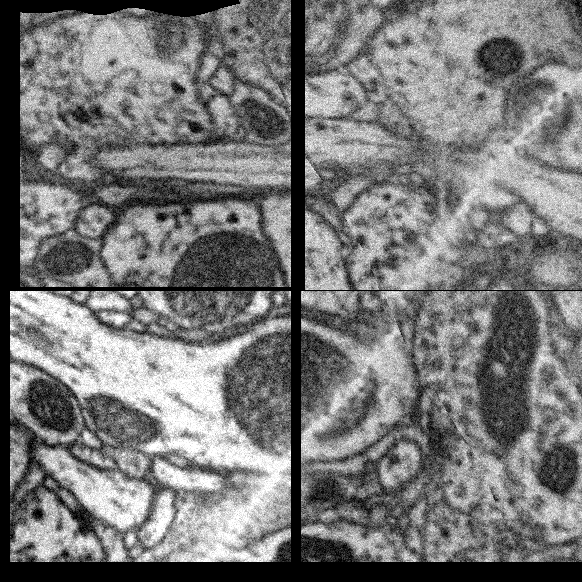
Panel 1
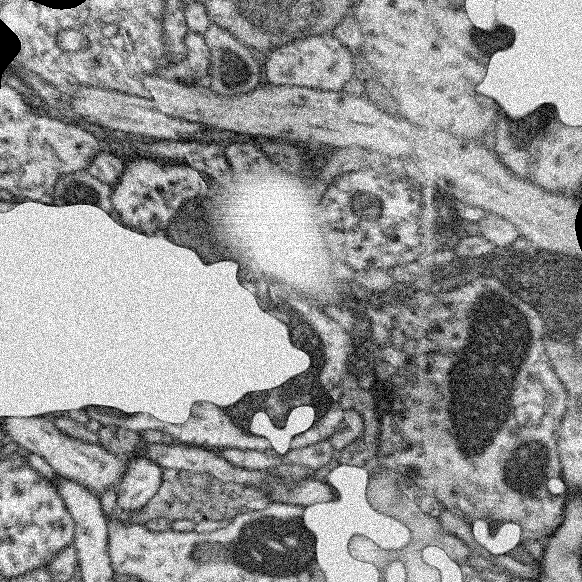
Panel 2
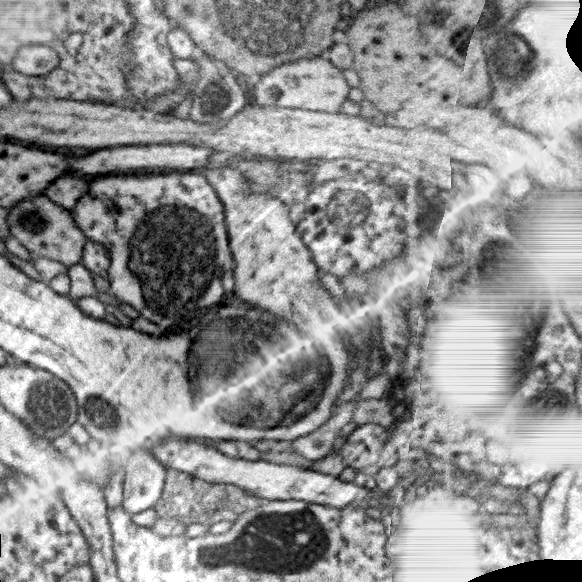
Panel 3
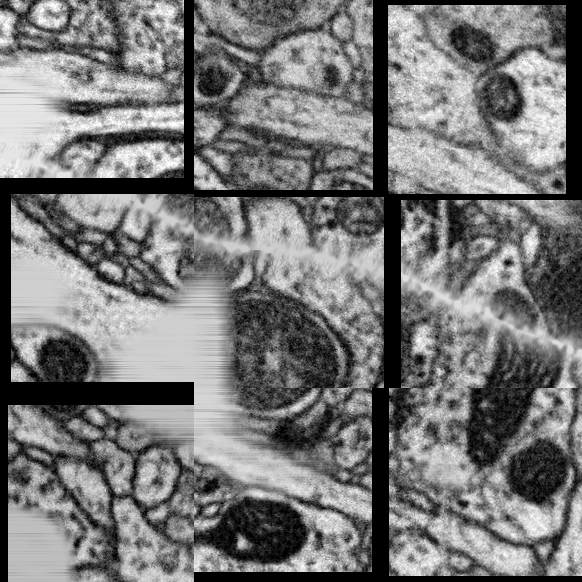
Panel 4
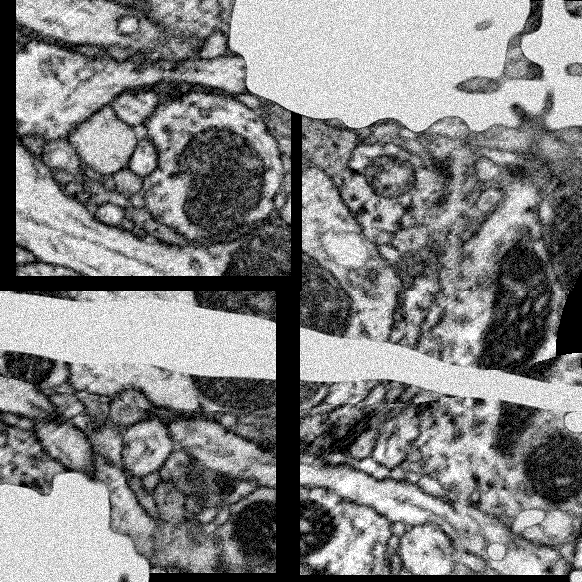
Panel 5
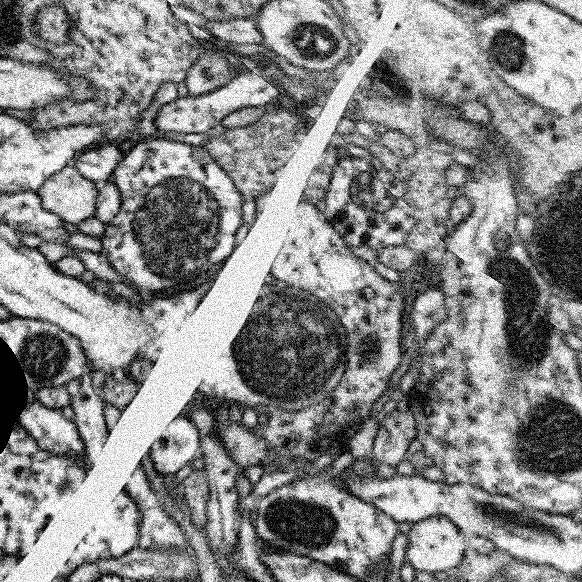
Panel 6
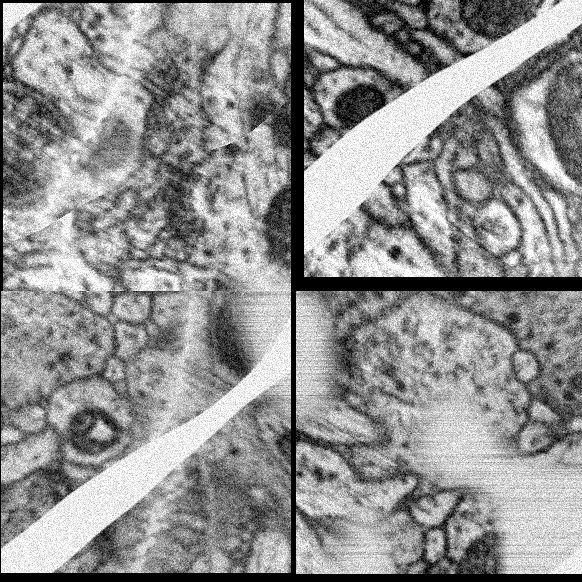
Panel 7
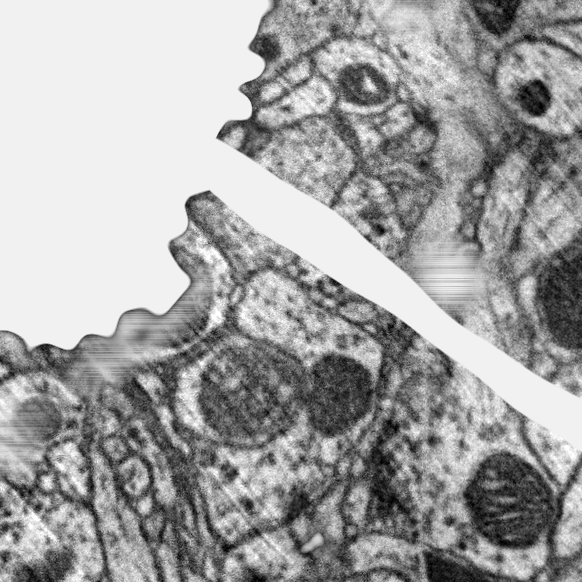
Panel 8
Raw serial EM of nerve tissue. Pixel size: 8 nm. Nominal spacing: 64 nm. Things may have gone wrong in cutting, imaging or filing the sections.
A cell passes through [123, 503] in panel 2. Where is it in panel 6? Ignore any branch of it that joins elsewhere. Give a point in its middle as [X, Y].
[175, 445]

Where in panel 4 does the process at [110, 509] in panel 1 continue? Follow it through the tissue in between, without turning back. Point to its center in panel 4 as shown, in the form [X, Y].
[12, 411]

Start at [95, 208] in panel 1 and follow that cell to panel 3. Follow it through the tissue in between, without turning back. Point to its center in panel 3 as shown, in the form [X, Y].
[66, 191]

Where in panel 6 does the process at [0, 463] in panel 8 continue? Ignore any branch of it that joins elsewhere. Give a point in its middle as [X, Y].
[56, 435]

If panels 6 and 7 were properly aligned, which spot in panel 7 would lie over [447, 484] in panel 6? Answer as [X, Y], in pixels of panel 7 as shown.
[194, 268]

